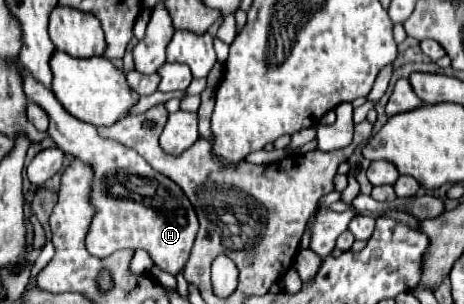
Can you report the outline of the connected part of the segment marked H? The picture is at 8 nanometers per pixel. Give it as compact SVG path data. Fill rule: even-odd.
M20 62L18 66L22 72L22 88L26 98L46 110L50 118L50 138L60 150L92 166L94 218L86 234L88 252L96 258L106 258L116 250L136 252L138 248L142 248L150 254L150 260L160 270L176 276L182 270L184 262L188 262L198 232L196 212L180 186L164 174L152 170L152 166L148 166L148 162L144 162L144 158L136 154L136 150L120 142L100 138L92 124L80 122L78 118L68 114L46 86L40 86L40 82L36 82Z

